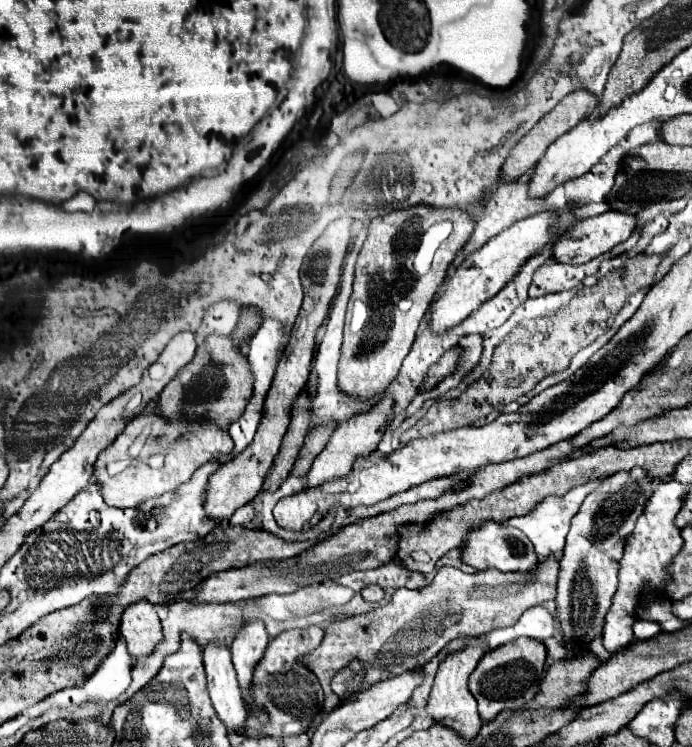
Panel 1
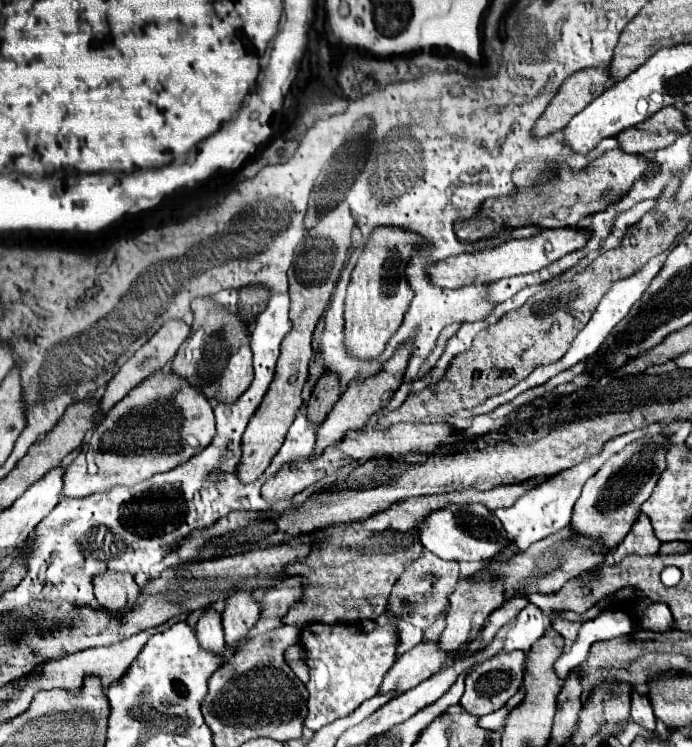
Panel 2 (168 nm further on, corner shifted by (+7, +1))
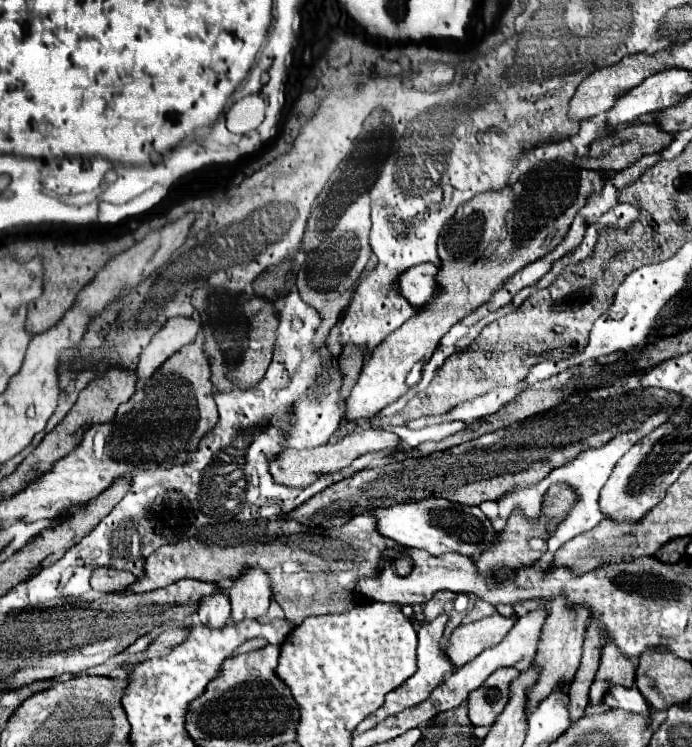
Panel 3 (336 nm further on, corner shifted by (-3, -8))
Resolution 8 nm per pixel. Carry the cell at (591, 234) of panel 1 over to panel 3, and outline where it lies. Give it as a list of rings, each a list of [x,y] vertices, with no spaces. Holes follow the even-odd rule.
[[[434,264],[412,266],[398,280],[402,296],[406,296],[410,300],[410,304],[414,304],[414,306],[428,304],[432,298],[436,298],[440,294],[440,286],[436,282],[438,272],[440,272],[440,266],[434,266]]]

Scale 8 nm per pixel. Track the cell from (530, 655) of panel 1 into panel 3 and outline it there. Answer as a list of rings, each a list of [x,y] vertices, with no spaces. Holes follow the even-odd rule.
[[[502,668],[486,678],[482,688],[468,696],[468,716],[474,726],[494,724],[494,718],[502,714],[502,708],[506,708],[506,700],[510,700],[510,684],[514,678],[518,678],[518,672],[518,668]]]

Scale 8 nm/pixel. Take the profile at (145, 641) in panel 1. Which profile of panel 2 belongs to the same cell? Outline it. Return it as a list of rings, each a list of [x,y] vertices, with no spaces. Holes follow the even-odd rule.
[[[102,571],[92,577],[92,585],[94,585],[94,595],[98,603],[102,607],[108,607],[110,611],[132,607],[140,591],[132,575],[122,571]]]

